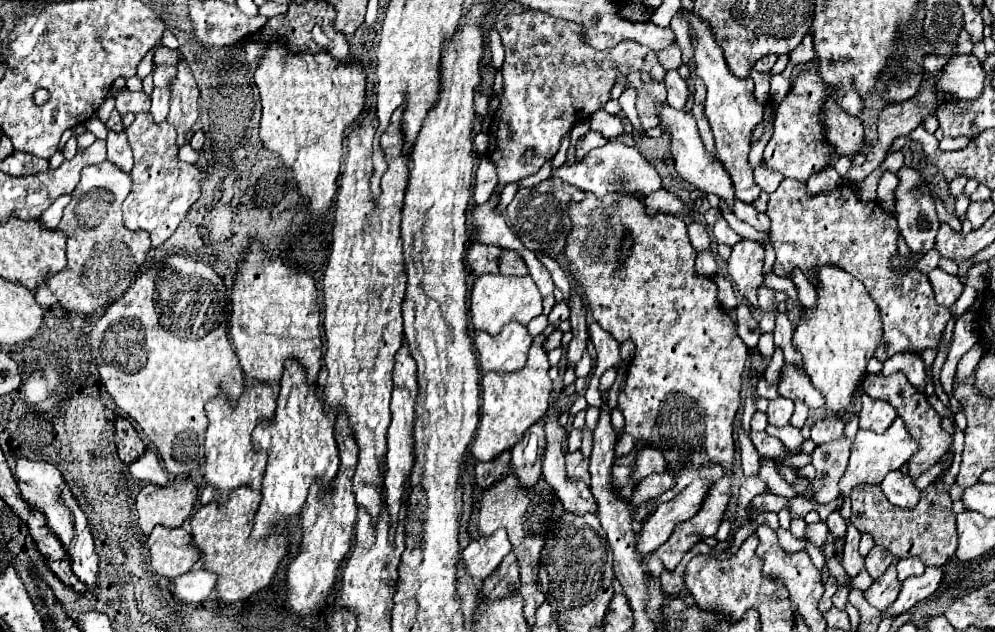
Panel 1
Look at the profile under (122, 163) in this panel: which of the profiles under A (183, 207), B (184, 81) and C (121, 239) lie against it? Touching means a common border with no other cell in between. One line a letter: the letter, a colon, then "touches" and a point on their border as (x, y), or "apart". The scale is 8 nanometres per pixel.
A: touches (131, 150)
B: apart
C: touches (117, 167)

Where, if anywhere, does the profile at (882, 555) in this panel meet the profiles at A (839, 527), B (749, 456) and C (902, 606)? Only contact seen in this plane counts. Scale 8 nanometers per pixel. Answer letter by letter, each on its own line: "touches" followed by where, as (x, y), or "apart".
A: apart
B: apart
C: apart

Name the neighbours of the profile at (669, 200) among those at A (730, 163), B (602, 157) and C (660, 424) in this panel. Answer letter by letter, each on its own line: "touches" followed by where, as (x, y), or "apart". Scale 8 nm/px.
A: apart
B: touches (652, 192)
C: touches (657, 213)

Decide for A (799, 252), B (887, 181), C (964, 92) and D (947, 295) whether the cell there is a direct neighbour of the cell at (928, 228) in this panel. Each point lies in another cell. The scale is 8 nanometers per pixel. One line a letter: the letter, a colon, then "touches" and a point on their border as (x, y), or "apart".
A: touches (897, 223)
B: touches (894, 192)
C: apart
D: apart

